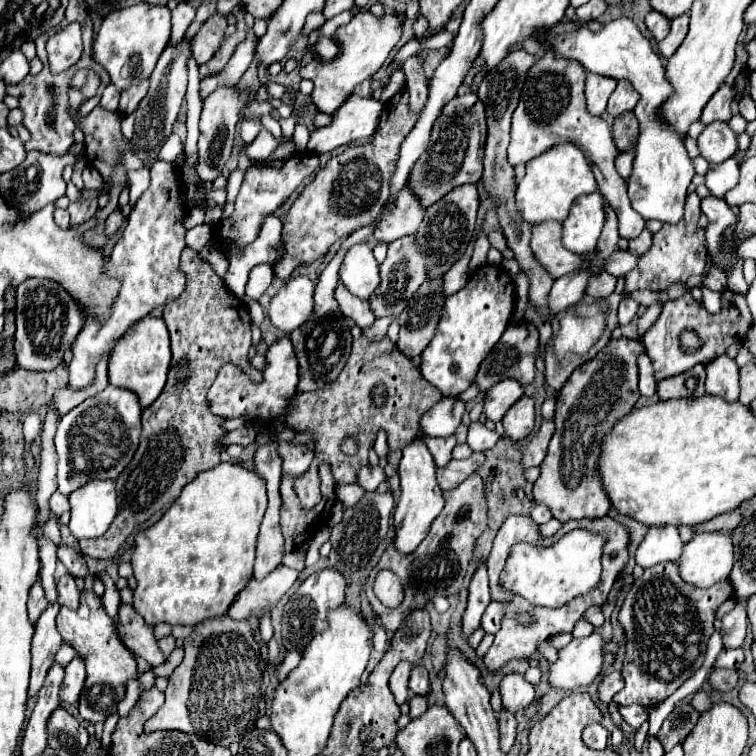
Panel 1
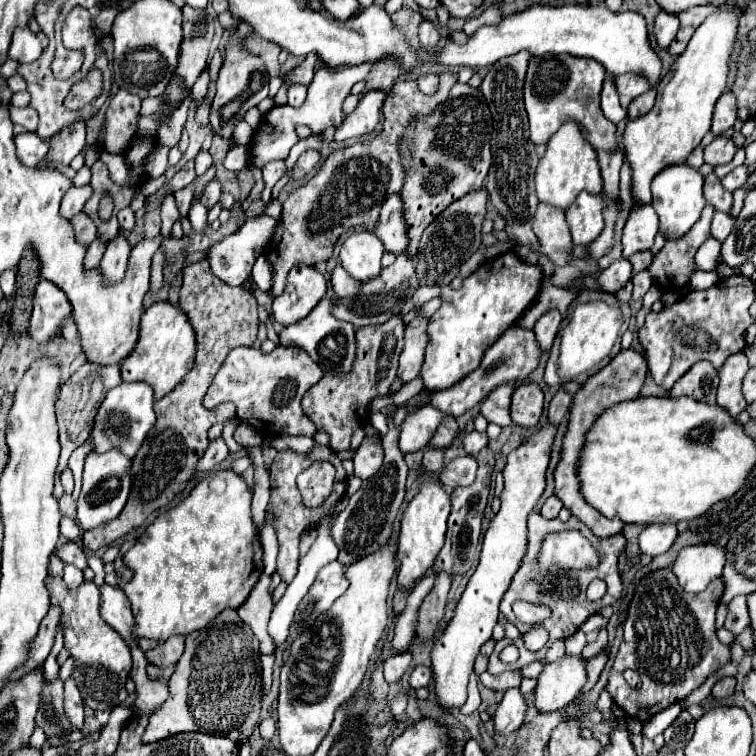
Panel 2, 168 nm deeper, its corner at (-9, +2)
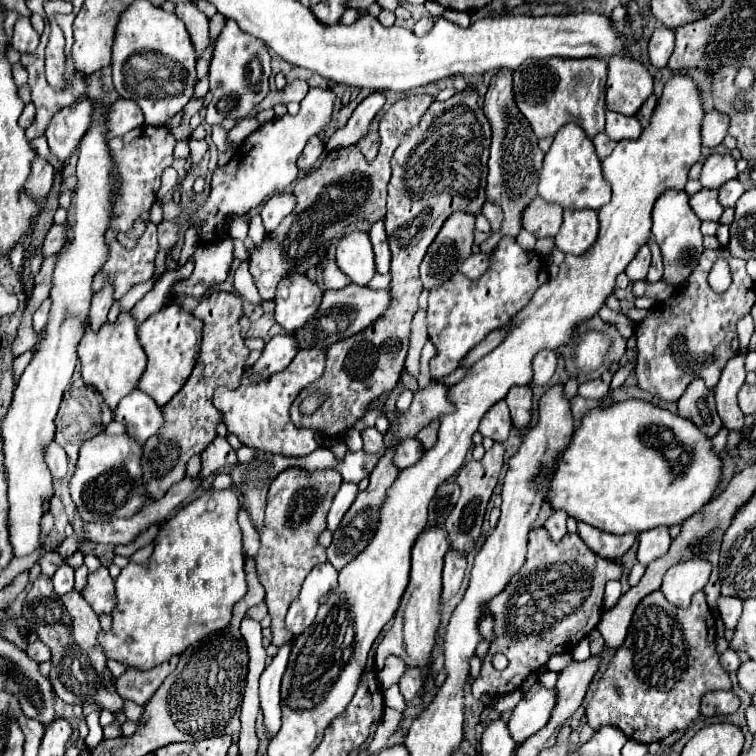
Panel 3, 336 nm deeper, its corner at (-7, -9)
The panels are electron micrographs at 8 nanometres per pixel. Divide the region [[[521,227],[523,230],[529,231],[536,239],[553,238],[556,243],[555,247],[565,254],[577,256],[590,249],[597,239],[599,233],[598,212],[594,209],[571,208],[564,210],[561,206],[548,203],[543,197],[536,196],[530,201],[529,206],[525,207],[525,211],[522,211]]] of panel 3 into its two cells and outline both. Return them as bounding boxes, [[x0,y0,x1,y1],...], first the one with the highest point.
[[521,196,564,239],[553,208,598,256]]

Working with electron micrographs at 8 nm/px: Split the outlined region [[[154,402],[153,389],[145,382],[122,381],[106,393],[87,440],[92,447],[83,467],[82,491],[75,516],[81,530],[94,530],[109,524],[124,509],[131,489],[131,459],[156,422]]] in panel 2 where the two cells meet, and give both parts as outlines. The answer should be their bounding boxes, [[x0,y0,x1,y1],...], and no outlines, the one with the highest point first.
[[87,381,156,459],[76,449,131,530]]

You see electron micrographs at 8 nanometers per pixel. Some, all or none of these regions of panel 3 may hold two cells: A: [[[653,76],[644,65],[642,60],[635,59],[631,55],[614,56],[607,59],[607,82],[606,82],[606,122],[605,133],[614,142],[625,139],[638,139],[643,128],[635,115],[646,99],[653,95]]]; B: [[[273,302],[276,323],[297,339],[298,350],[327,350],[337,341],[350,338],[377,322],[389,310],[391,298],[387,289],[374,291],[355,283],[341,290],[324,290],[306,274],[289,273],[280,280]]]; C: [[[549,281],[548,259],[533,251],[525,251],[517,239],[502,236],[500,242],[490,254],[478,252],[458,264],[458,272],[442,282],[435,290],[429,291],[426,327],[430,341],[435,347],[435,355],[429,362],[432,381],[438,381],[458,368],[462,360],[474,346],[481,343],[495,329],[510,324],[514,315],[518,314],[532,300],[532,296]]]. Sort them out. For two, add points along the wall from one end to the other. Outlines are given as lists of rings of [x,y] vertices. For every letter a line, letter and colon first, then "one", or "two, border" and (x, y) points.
A: two, border (607, 110), (613, 110), (634, 117)
B: two, border (324, 290), (319, 306), (314, 314), (292, 333)
C: two, border (490, 254), (485, 270), (478, 277), (472, 279), (462, 273), (458, 273)

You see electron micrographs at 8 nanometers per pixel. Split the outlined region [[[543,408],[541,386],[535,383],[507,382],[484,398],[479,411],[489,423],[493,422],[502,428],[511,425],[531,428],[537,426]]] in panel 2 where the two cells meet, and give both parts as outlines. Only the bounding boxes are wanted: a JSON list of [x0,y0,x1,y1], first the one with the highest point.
[[479,382,517,428],[511,382,544,428]]

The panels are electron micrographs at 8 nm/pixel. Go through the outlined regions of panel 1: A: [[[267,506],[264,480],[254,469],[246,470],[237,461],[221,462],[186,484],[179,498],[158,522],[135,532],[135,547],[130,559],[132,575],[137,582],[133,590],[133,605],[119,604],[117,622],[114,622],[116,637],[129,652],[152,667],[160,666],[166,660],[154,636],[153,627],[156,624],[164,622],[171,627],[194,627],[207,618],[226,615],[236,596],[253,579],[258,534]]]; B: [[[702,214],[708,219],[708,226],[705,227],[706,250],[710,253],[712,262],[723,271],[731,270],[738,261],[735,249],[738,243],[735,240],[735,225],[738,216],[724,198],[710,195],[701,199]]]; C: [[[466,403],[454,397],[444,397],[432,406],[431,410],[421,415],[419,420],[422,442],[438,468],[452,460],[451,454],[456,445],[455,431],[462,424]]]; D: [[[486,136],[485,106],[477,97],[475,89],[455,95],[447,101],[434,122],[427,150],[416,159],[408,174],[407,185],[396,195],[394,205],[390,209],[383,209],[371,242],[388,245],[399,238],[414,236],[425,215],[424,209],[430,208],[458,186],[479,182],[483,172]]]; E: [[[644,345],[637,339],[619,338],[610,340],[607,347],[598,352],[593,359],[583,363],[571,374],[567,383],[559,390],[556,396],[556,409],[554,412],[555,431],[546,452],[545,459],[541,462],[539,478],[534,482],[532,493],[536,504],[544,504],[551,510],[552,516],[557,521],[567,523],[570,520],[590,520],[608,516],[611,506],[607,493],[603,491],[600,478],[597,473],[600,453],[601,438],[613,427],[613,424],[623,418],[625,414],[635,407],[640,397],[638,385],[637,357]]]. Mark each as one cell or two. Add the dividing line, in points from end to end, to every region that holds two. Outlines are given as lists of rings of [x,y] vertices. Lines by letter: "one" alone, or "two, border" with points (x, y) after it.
A: two, border (133, 605), (134, 611), (152, 627)
B: one
C: two, border (422, 435), (438, 436), (453, 435)
D: two, border (404, 188), (407, 188), (415, 196), (423, 209)
E: one

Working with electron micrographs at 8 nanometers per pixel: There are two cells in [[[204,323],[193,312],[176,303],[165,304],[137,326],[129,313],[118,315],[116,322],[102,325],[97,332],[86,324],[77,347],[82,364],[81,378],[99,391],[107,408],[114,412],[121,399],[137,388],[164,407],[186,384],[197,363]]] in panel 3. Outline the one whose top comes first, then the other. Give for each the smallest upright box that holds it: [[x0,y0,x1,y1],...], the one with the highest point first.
[[137,303,204,407],[77,313,147,412]]

